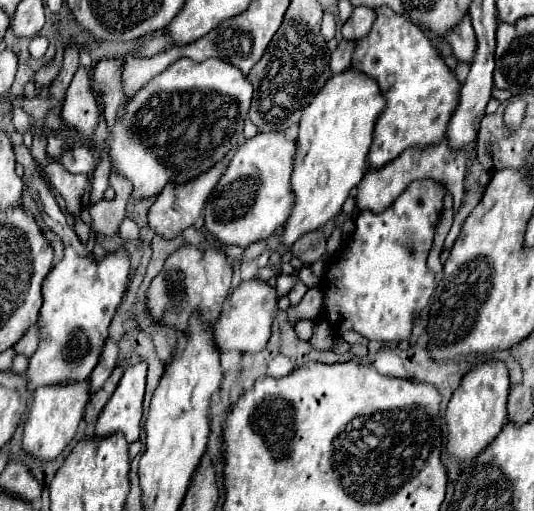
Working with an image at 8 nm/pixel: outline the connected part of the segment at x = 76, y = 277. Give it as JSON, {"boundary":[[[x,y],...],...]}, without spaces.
{"boundary":[[[33,177],[29,181],[29,191],[39,205],[43,221],[63,239],[65,245],[65,257],[53,267],[43,283],[43,307],[39,313],[41,341],[37,351],[29,357],[27,369],[29,389],[35,391],[41,385],[83,381],[91,375],[105,345],[107,327],[127,291],[131,255],[127,249],[117,249],[107,253],[103,259],[93,259],[67,223],[67,217],[61,213],[43,177]]]}

